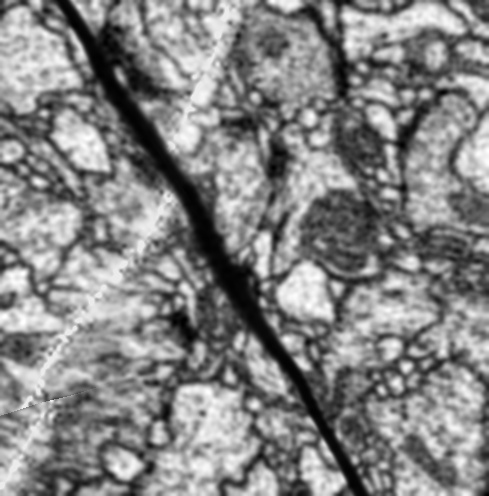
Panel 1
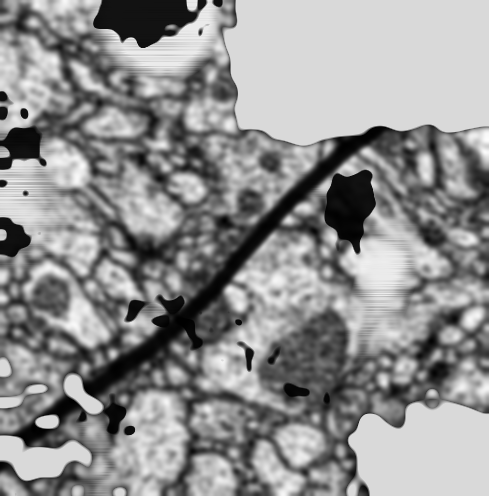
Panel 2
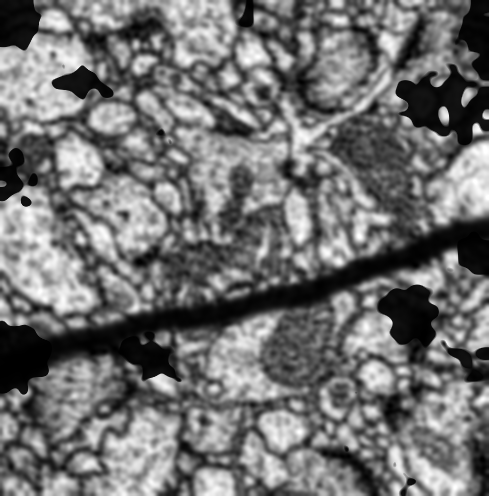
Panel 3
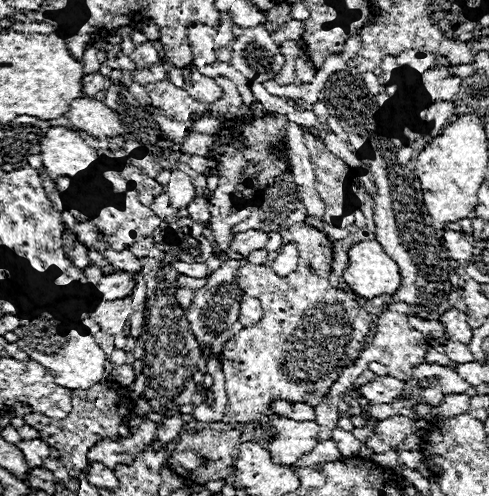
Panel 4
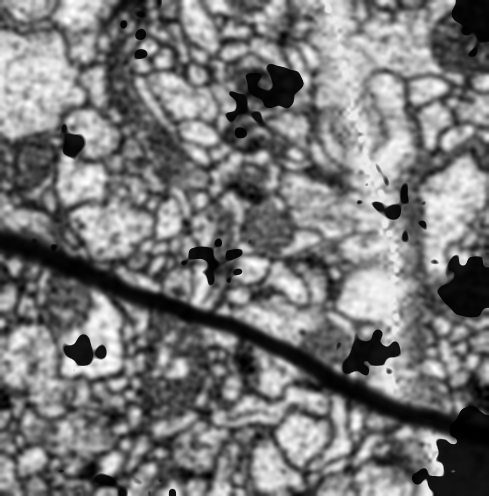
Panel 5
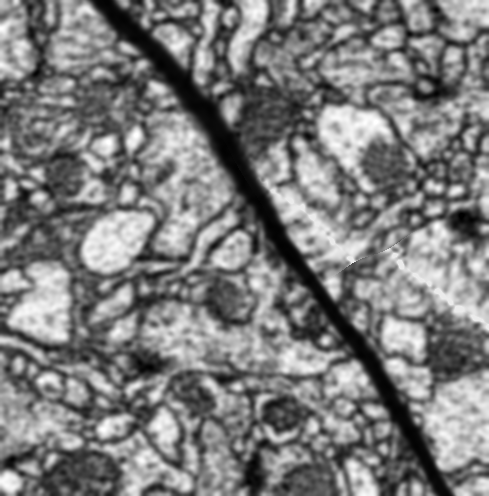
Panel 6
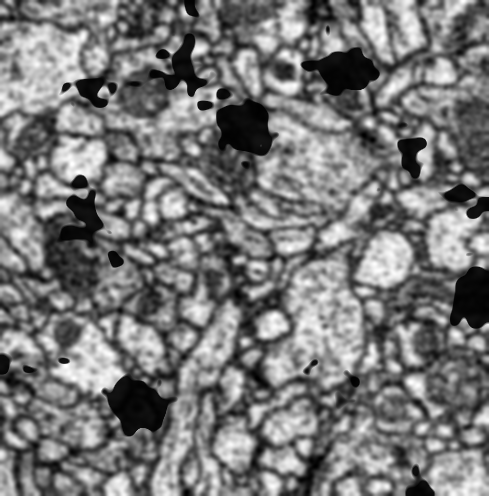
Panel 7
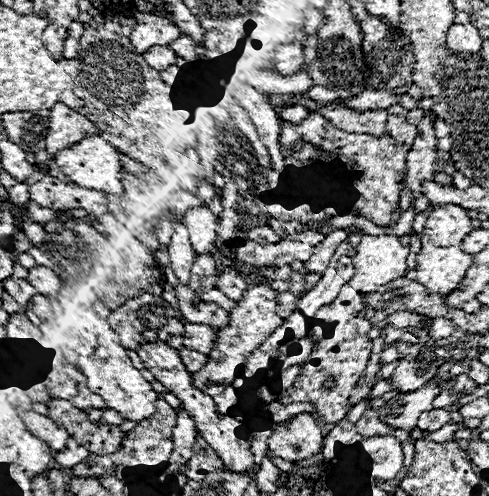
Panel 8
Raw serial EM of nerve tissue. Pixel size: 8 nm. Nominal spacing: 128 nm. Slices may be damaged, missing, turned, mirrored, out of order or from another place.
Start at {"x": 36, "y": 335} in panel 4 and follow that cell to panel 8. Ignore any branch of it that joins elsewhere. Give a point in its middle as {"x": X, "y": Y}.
{"x": 94, "y": 346}

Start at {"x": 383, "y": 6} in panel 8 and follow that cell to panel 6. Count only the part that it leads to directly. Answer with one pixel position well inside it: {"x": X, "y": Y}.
{"x": 162, "y": 430}

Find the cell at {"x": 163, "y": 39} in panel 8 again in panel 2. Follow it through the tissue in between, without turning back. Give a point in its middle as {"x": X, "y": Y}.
{"x": 121, "y": 77}

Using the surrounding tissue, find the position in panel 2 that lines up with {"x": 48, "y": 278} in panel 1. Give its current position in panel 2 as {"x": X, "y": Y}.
{"x": 82, "y": 271}

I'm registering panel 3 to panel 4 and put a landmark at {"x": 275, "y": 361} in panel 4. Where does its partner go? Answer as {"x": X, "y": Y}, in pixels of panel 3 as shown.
{"x": 266, "y": 348}

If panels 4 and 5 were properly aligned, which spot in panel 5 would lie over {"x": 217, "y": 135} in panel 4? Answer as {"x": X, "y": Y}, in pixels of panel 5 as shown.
{"x": 207, "y": 157}

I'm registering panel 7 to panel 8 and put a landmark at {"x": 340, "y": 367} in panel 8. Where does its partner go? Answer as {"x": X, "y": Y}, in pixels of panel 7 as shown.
{"x": 338, "y": 340}

